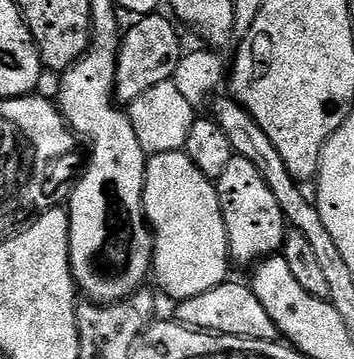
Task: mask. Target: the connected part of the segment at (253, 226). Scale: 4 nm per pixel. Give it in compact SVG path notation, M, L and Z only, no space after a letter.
M231 157L229 167L225 167L225 175L219 177L215 190L225 219L227 252L234 264L236 261L239 265L251 267L282 250L289 226L276 196L253 163L243 157Z

